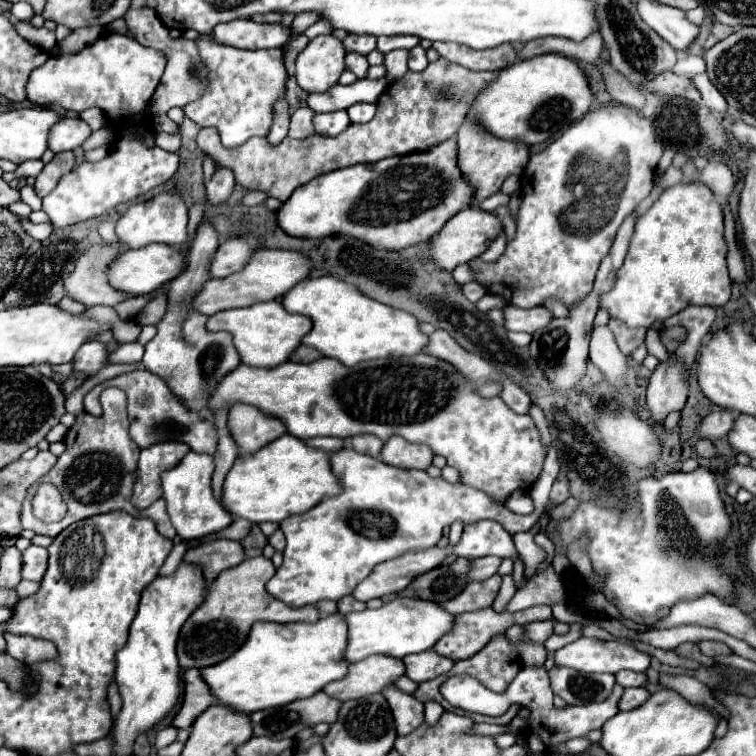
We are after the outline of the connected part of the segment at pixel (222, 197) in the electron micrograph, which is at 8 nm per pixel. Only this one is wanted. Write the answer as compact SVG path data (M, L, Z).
M227 168L217 170L215 176L205 184L205 188L207 188L207 200L209 200L213 206L227 202L229 196L231 196L231 192L233 192L233 186L235 186L233 172L227 170Z

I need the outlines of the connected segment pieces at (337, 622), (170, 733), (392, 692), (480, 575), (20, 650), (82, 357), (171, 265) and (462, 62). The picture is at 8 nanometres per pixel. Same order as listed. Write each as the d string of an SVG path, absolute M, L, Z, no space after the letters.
M341 612L319 618L317 622L257 622L247 642L231 658L203 668L203 680L221 704L251 714L255 710L309 698L323 690L325 684L343 678L349 668L345 648L347 622Z
M163 728L157 732L157 740L155 740L155 746L157 748L163 748L163 746L169 746L171 742L177 740L177 728Z
M393 684L385 686L383 694L393 712L397 736L407 736L423 724L423 704L415 700L411 694L397 690Z
M497 556L477 558L477 560L471 562L471 570L469 570L471 574L469 574L469 578L471 580L487 580L491 574L497 572L499 564L501 564L501 558L497 558Z
M5 634L7 640L7 652L25 664L35 664L39 660L55 658L55 646L51 642L41 642L33 636L15 636Z
M87 342L83 344L73 360L73 368L75 370L83 370L89 376L93 376L97 370L101 370L105 366L107 360L107 350L101 342Z
M145 246L139 250L127 250L115 258L115 262L109 266L109 280L117 290L125 290L129 294L149 294L161 284L177 278L183 272L185 264L185 254L177 246Z
M433 42L433 48L439 52L439 56L469 70L499 70L505 68L507 64L513 64L517 54L511 44L495 46L489 50L471 50L467 46L451 42Z

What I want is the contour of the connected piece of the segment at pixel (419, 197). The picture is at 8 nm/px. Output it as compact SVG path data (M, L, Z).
M445 140L427 152L413 152L407 156L395 156L379 160L375 164L355 164L337 172L317 176L309 184L297 188L291 198L277 210L279 226L299 238L325 238L325 236L351 236L359 238L375 248L403 250L421 242L429 242L461 208L471 206L473 186L463 178L457 164L457 140Z

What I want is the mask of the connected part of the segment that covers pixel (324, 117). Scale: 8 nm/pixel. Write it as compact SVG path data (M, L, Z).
M339 110L339 112L329 112L329 114L315 114L313 116L313 126L315 126L315 134L319 136L337 136L339 132L343 132L349 126L349 116L347 112Z

